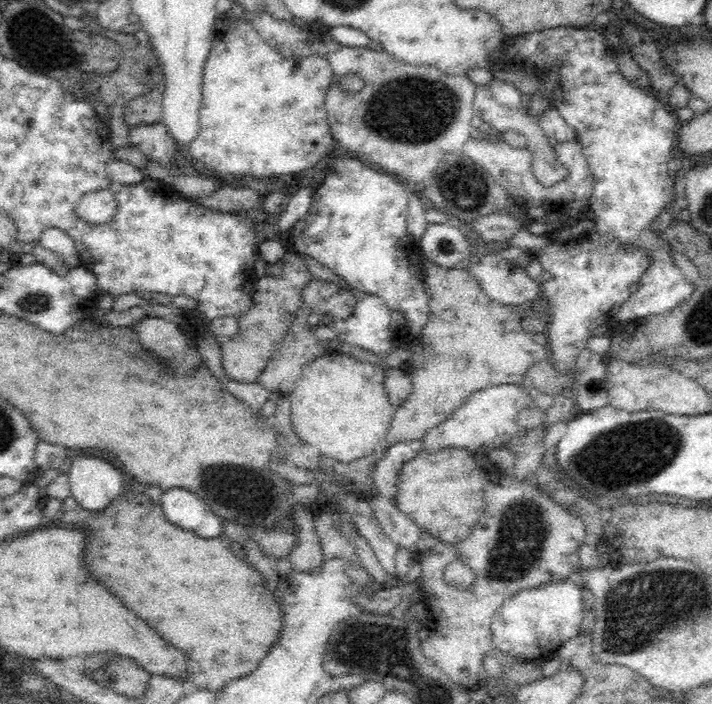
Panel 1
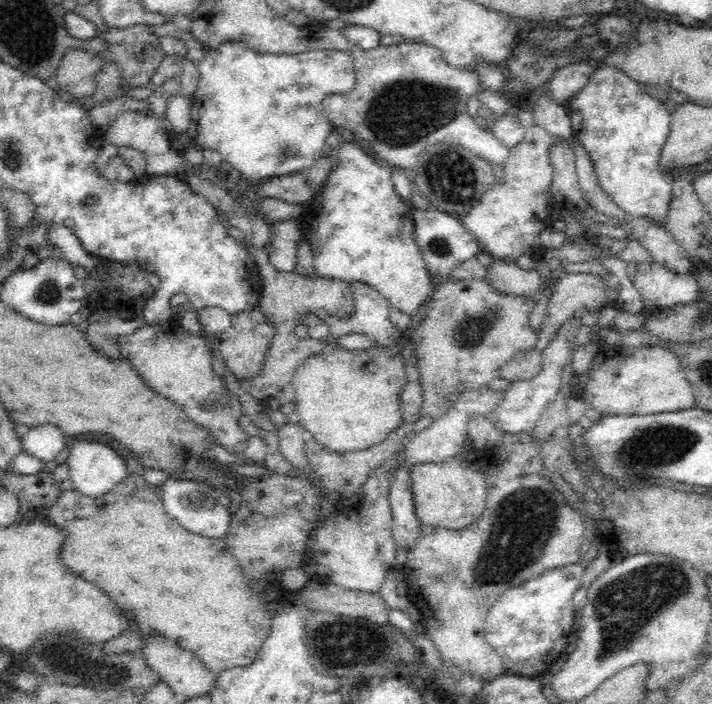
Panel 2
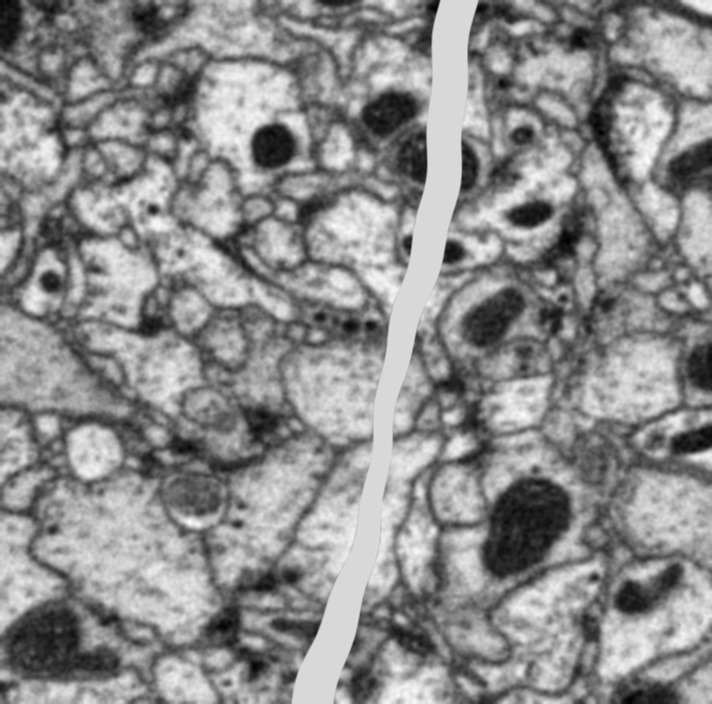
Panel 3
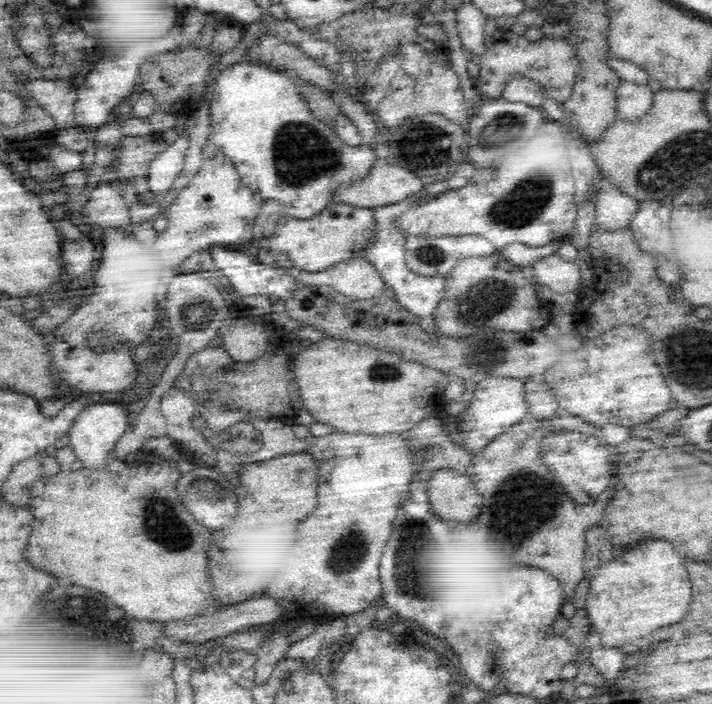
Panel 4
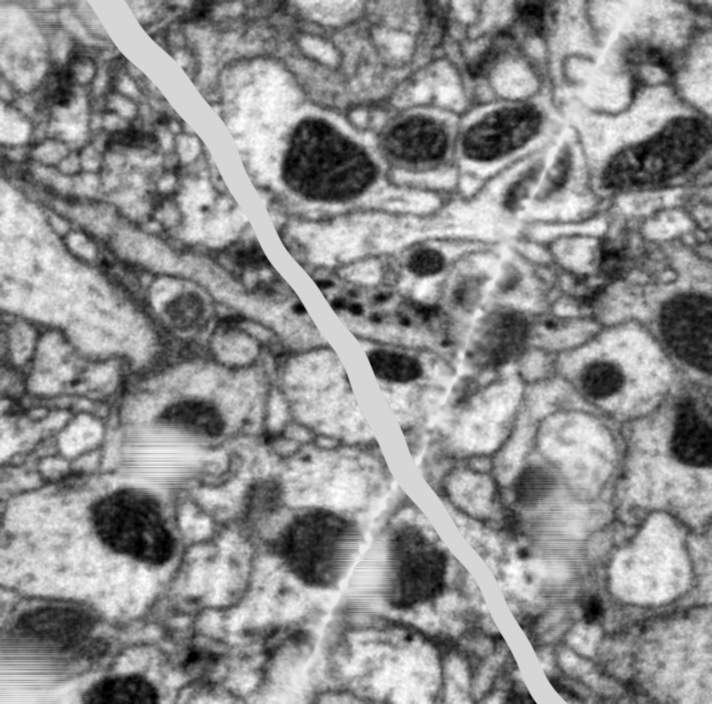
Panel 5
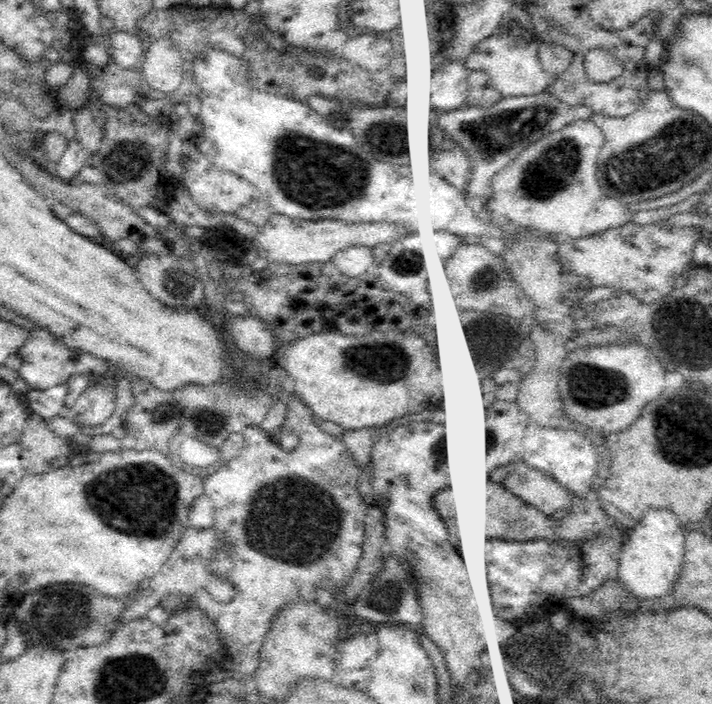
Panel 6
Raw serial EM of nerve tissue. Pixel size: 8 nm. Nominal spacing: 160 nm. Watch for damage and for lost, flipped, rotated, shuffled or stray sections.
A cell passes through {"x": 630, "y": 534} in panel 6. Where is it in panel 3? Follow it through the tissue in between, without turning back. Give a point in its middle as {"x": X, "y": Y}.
{"x": 657, "y": 607}

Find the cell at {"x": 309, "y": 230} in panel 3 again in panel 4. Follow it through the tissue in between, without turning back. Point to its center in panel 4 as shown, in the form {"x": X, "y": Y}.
{"x": 421, "y": 295}

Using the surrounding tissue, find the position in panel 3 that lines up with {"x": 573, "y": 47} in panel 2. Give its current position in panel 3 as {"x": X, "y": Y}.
{"x": 588, "y": 50}

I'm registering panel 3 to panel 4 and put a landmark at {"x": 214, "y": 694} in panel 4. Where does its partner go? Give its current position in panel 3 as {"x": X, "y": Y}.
{"x": 192, "y": 690}

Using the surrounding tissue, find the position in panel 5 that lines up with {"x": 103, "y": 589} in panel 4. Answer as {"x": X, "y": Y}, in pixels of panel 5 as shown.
{"x": 85, "y": 605}

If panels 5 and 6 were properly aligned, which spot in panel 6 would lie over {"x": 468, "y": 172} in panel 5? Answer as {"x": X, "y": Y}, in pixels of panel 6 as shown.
{"x": 472, "y": 170}

